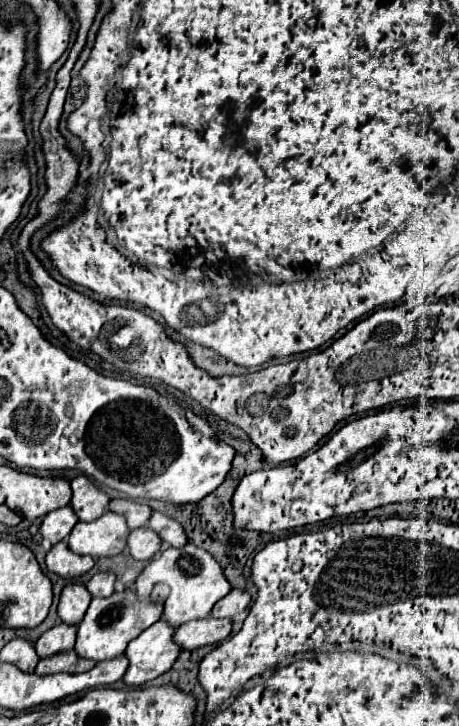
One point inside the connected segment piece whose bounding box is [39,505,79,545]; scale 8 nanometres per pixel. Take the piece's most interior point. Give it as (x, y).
(56, 526)

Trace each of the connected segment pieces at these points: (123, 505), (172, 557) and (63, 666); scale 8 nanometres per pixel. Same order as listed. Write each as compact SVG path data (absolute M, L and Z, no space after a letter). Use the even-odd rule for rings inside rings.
M111 499L109 509L125 517L129 529L143 527L151 517L151 507L147 503L139 503L133 499Z
M189 543L181 549L165 549L159 553L159 557L153 557L147 563L147 567L133 583L137 599L151 603L151 589L155 583L165 583L171 589L163 605L163 615L175 615L175 617L161 617L161 621L167 621L171 627L179 627L193 619L205 619L211 607L231 591L231 585L223 577L219 563L207 551Z
M65 651L65 653L57 653L53 657L41 659L35 667L37 675L55 675L55 673L85 673L89 669L93 669L95 663L89 659L81 659L75 655L75 651Z

